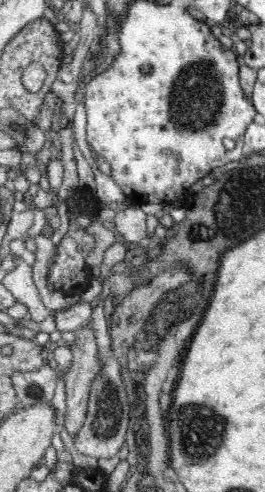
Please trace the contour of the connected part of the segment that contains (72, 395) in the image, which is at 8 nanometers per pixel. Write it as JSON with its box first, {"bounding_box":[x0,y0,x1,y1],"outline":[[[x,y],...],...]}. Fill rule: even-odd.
{"bounding_box":[64,328,101,440],"outline":[[[82,328],[76,331],[76,341],[69,346],[73,354],[71,367],[64,375],[67,402],[67,415],[64,426],[74,440],[74,435],[81,429],[89,403],[89,389],[93,379],[99,375],[101,362],[97,360],[95,329]]]}

